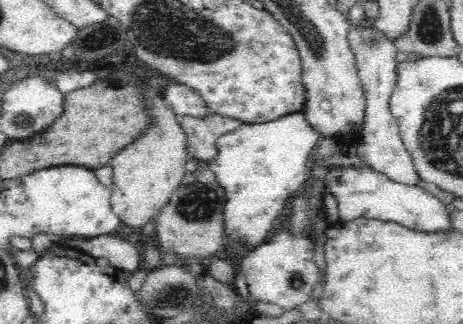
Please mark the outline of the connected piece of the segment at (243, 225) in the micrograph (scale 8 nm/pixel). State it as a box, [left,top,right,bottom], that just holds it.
[208,111,319,278]

